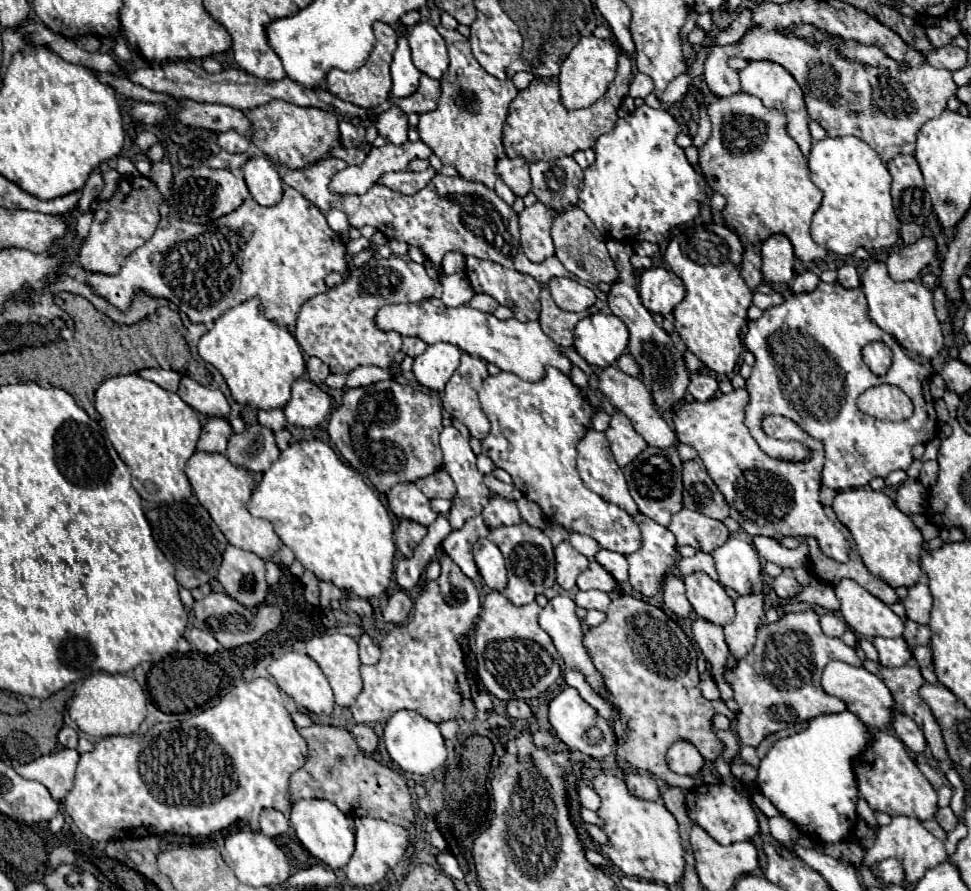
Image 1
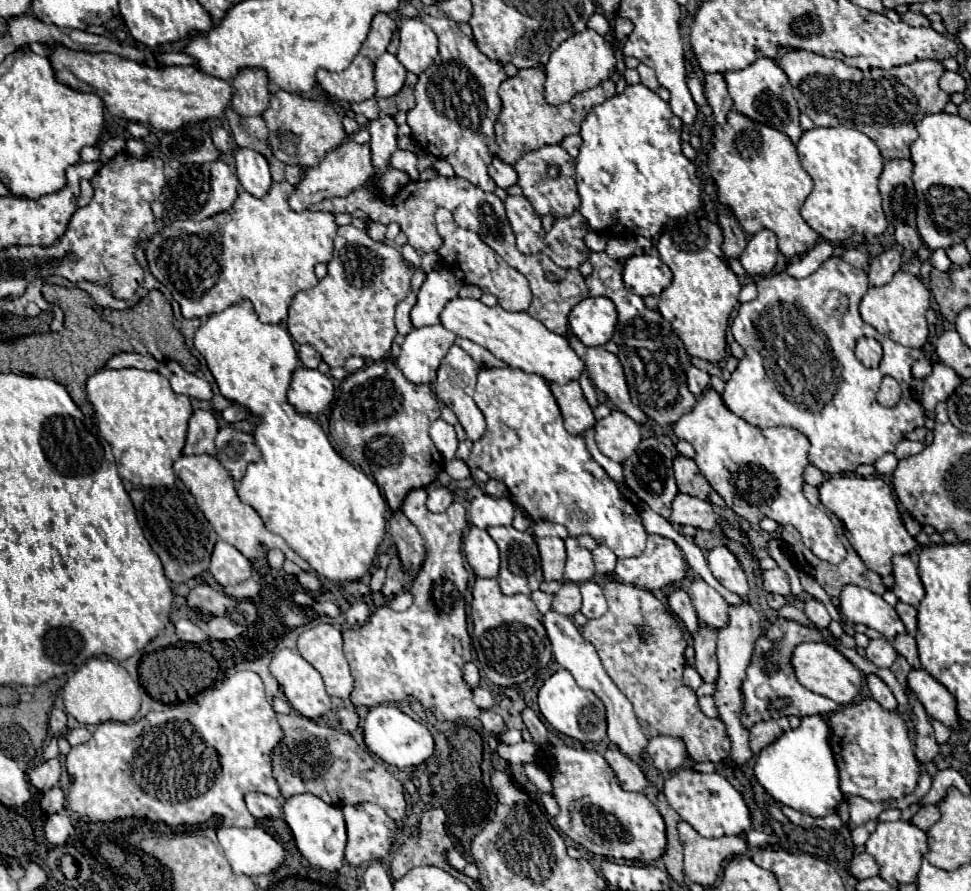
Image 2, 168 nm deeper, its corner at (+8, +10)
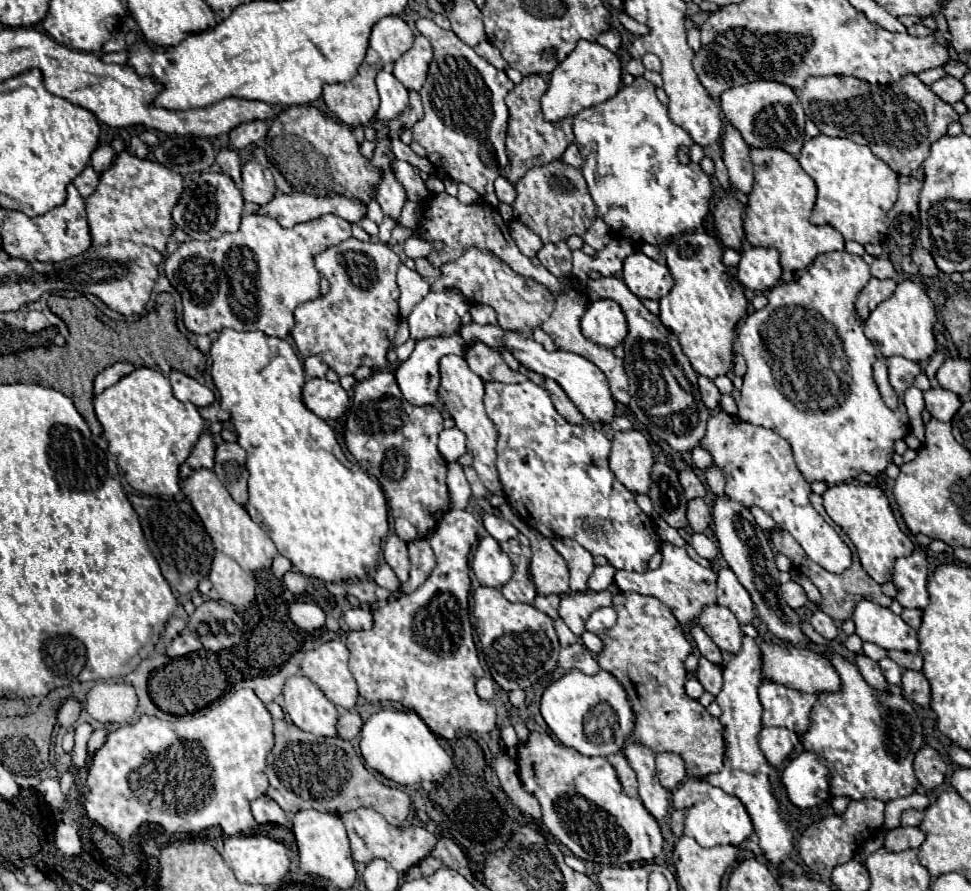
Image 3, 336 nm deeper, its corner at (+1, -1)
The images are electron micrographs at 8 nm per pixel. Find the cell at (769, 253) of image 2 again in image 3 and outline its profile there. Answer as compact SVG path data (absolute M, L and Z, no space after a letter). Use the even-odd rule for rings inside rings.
M745 248L737 266L739 282L749 290L769 290L781 280L779 252L775 248Z

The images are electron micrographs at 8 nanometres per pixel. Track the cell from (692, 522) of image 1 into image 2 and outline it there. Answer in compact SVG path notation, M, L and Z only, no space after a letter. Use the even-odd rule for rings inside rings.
M680 493L672 503L670 523L676 527L692 525L696 529L714 529L716 513L708 501Z

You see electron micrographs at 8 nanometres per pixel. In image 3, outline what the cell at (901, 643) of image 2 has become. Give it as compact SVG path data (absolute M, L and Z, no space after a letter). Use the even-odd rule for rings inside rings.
M891 650L887 656L889 656L891 660L895 660L903 670L915 670L915 672L919 672L919 670L923 668L923 658L921 658L921 654Z

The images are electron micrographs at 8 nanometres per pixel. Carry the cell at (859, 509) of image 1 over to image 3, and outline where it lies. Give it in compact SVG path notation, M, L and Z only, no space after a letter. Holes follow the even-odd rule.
M835 484L829 486L823 494L823 506L827 514L833 518L837 526L843 528L843 532L851 538L855 544L855 550L861 558L861 564L865 572L879 584L885 584L891 580L893 564L897 558L911 556L913 554L913 542L905 532L899 528L889 498L885 492L877 486L861 486L861 484Z

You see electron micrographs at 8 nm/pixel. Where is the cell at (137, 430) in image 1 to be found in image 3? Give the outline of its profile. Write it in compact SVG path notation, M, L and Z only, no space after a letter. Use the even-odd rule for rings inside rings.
M141 366L131 374L127 374L125 378L121 378L115 386L97 394L95 412L109 442L109 452L117 458L117 464L123 470L125 480L135 490L147 496L165 496L165 494L173 496L179 492L179 466L187 460L193 446L197 444L197 438L205 422L191 402L181 402L173 396L167 376L163 376L159 370Z

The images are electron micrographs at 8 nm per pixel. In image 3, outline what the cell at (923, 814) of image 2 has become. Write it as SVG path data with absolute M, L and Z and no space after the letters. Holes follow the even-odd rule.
M915 826L915 828L895 828L887 832L885 846L887 850L907 850L907 848L919 848L925 840L925 832Z

